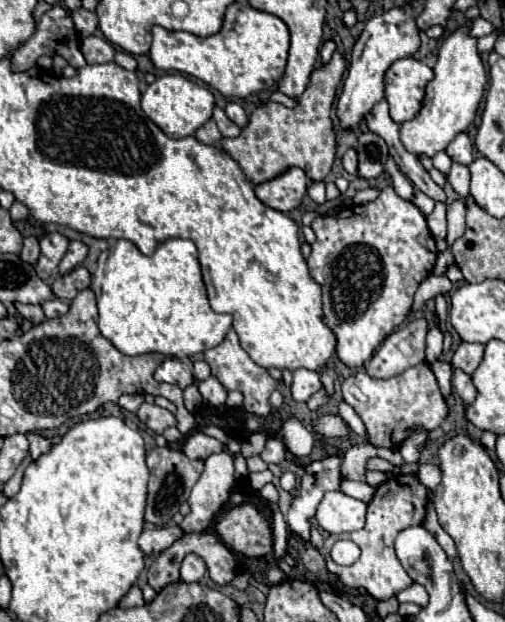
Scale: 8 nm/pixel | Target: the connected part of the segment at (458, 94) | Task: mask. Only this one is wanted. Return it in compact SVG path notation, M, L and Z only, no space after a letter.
M457 29L449 37L443 39L437 65L433 67L435 79L427 85L423 107L415 119L401 123L401 143L415 157L433 157L439 151L445 151L447 145L473 123L479 101L483 97L483 89L487 83L485 67L481 63L481 55L475 47L477 39L469 35L469 29Z

